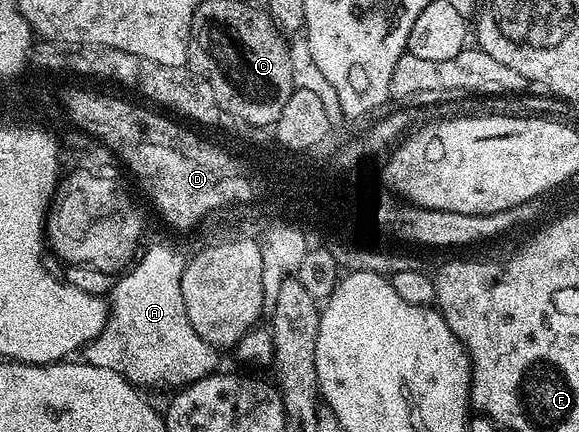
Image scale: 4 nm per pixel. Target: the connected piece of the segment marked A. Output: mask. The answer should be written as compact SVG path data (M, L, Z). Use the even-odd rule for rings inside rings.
M163 243L145 251L138 256L137 262L130 270L120 274L114 280L109 292L107 324L97 338L92 339L86 347L82 348L81 355L89 365L101 369L113 369L118 375L124 375L140 389L148 389L147 387L182 389L189 383L203 379L206 375L216 374L220 370L220 352L216 348L210 347L199 336L197 329L193 329L193 325L189 325L185 301L181 297L184 256L179 256L173 248L166 247Z

